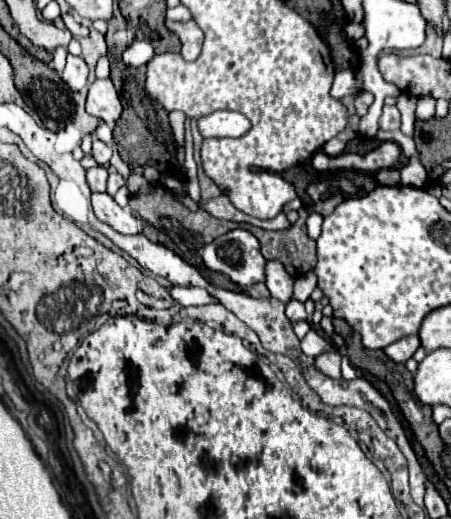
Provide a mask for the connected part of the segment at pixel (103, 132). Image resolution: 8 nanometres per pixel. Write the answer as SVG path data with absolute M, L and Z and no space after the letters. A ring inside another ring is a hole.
M103 121L97 126L94 135L106 144L114 144L113 130Z

